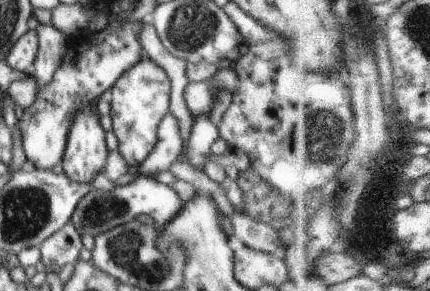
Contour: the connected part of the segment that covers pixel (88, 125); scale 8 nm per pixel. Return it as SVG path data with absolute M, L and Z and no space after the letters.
M89 108L75 113L61 161L67 179L91 185L91 181L104 172L108 156L105 133L100 116Z

